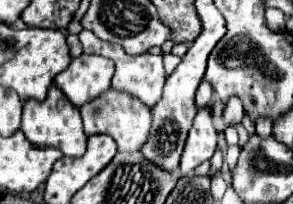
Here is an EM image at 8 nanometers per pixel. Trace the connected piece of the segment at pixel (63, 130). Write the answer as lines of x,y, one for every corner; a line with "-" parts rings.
54,85
48,89
48,95
44,101
26,101
24,103
20,129
32,145
60,149
66,157
82,157
86,151
88,137
82,129
80,111

